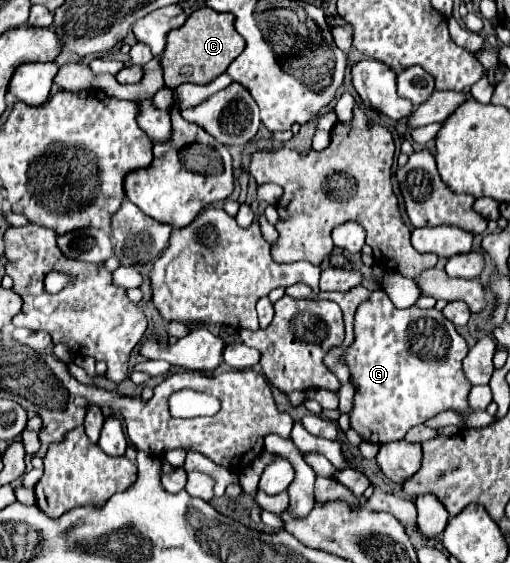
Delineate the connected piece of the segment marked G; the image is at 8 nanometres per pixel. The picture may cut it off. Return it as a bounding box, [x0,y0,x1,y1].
[346,290,494,444]

